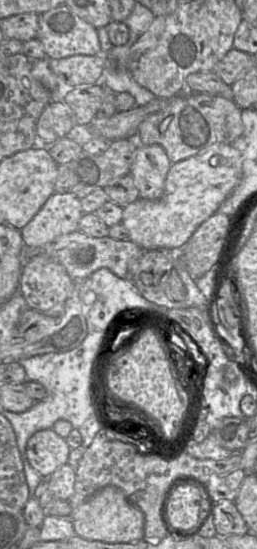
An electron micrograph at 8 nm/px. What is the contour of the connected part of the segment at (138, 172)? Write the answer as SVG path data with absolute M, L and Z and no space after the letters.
M138 144L130 175L139 191L140 198L157 200L162 197L171 165L162 146Z

